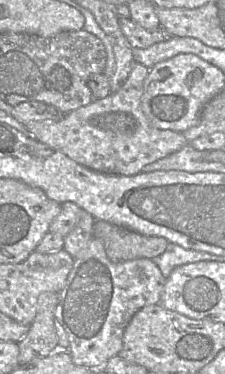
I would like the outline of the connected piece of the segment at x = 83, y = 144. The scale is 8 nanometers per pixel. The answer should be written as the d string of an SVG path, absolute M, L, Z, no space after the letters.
M135 63L125 84L117 92L65 114L57 121L38 121L25 124L30 136L68 156L76 163L96 172L112 175L134 176L144 166L182 149L188 144L182 133L159 129L151 124L142 110L144 82L150 68Z

